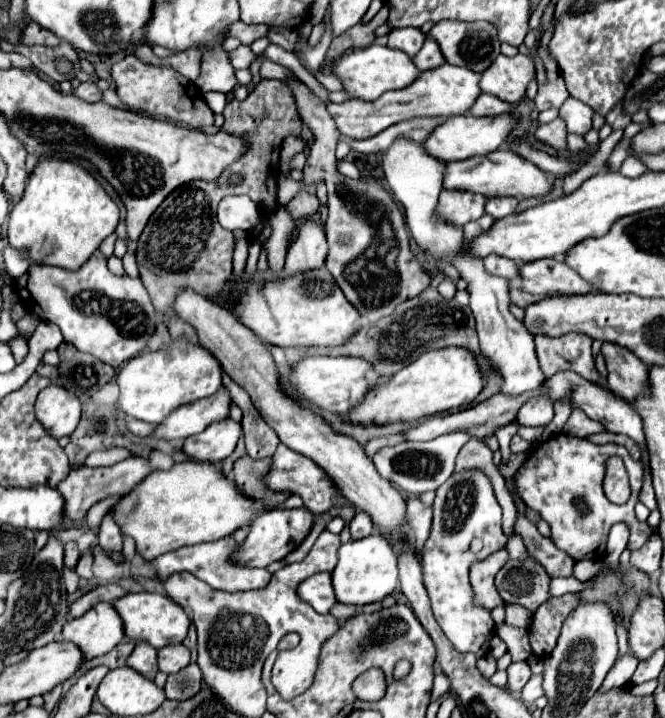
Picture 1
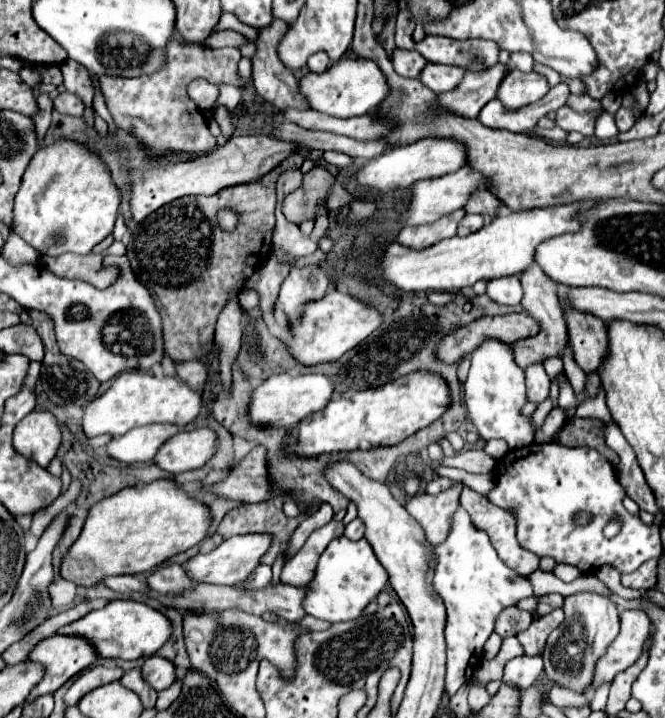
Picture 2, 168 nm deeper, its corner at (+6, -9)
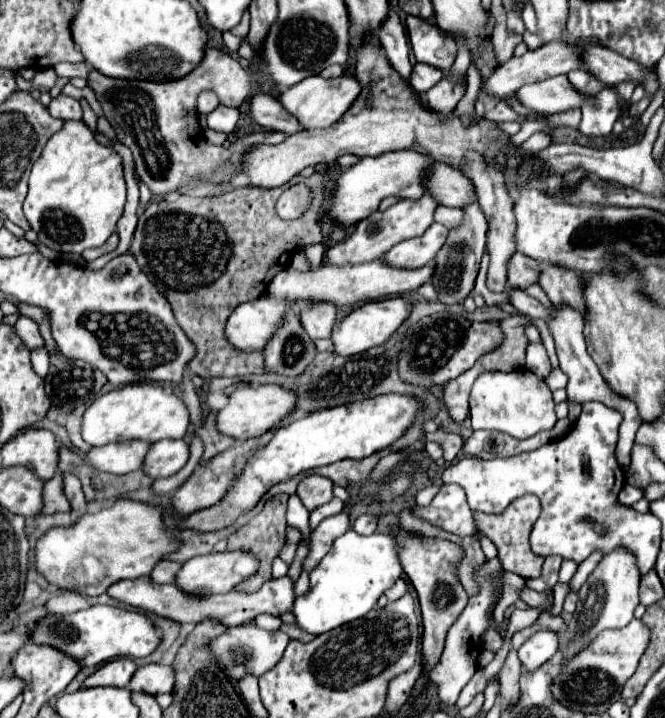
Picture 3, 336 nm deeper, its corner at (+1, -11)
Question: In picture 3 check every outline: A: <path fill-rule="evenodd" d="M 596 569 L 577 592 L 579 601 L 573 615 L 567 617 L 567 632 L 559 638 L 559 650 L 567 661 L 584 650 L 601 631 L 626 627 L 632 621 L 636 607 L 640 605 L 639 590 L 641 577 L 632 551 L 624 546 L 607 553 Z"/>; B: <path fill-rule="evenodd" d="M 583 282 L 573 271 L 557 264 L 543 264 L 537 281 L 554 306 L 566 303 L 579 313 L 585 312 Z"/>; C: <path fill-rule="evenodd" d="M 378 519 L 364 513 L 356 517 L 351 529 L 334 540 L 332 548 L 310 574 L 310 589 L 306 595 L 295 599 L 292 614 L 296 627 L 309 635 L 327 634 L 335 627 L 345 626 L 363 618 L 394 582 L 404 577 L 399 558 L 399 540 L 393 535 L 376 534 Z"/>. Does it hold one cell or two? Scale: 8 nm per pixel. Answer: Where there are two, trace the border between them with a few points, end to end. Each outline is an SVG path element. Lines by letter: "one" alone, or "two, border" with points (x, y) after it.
A: one
B: one
C: two, border (351, 529), (359, 534), (375, 533)

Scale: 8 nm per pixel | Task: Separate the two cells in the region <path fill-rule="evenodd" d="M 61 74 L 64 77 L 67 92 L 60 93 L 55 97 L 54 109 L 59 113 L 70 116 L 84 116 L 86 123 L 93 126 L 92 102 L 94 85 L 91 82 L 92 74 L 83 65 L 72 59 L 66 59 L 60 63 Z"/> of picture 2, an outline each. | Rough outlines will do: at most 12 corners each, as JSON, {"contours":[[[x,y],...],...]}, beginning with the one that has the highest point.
{"contours":[[[72,59],[60,63],[65,89],[85,103],[84,119],[93,126],[92,74]],[[74,93],[55,97],[54,109],[70,116],[84,116],[85,103]]]}

